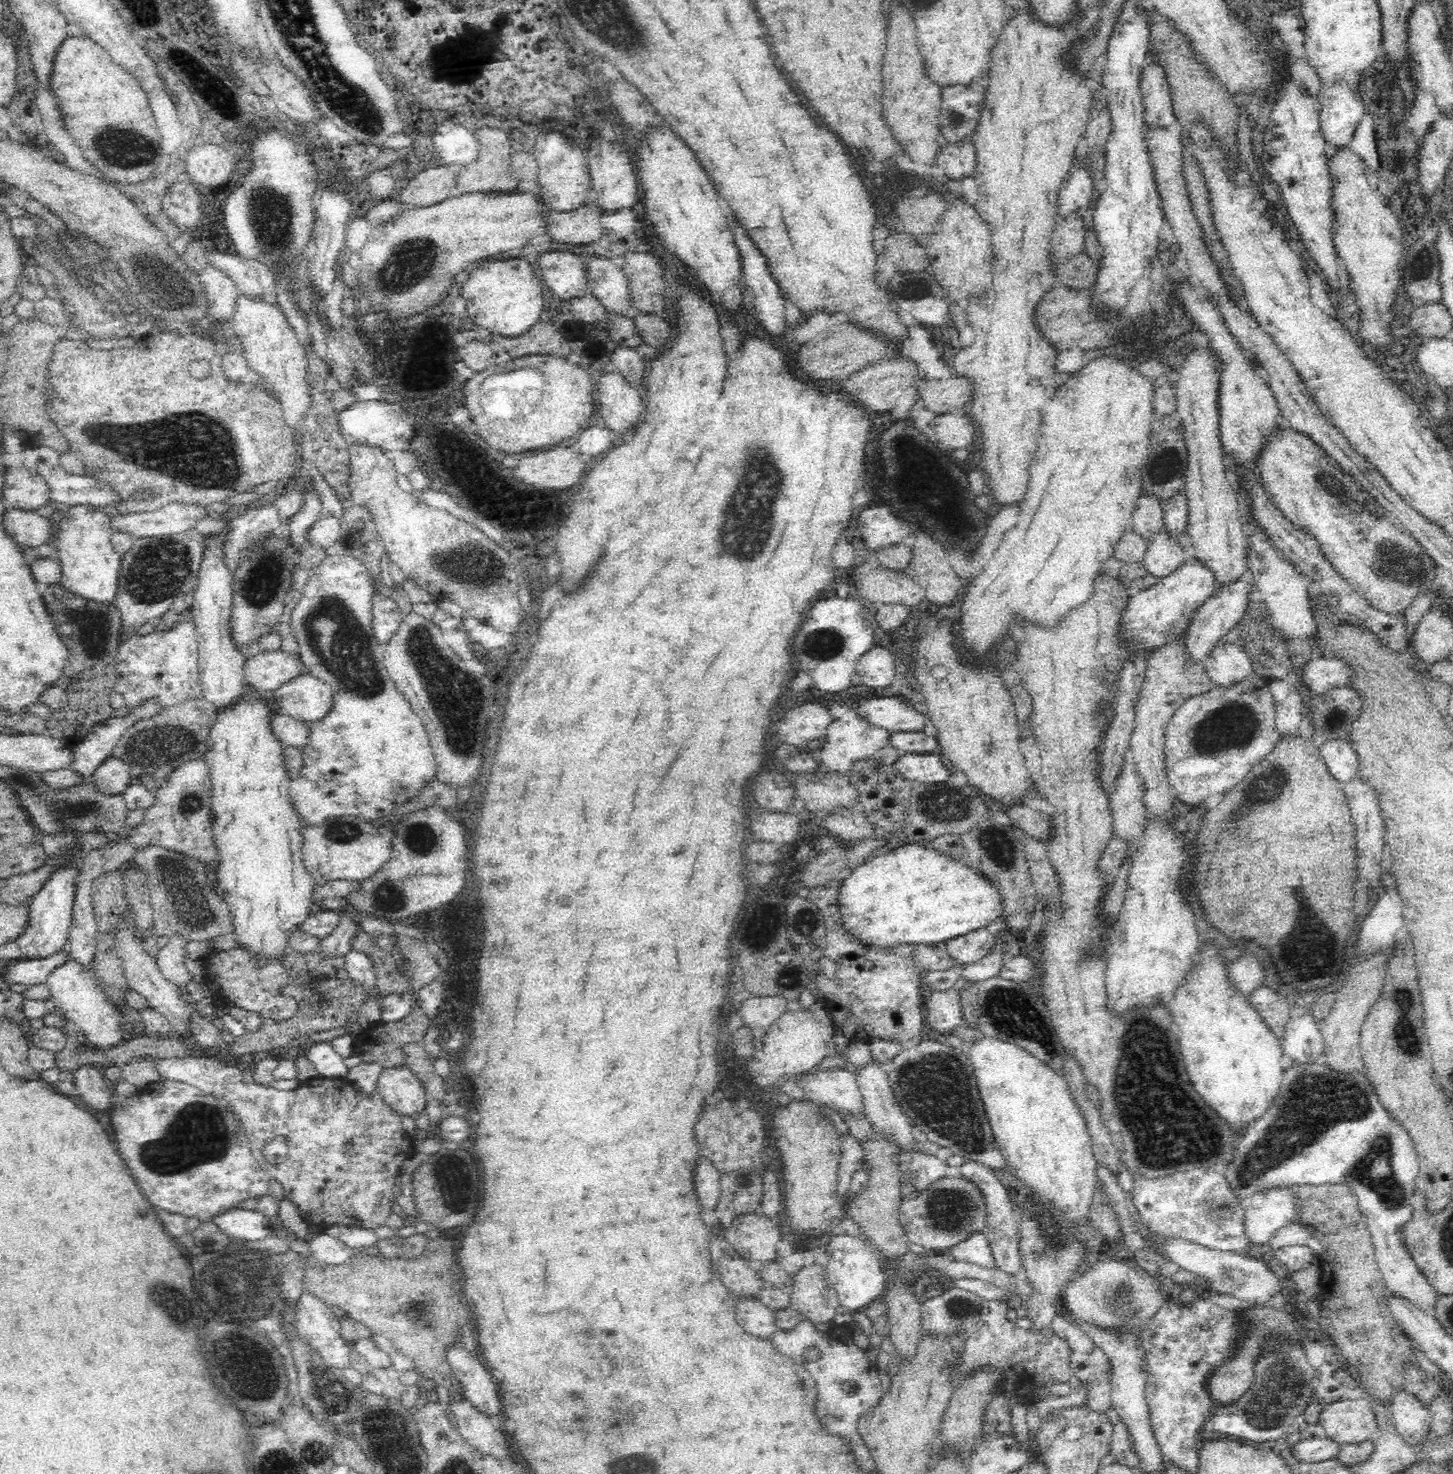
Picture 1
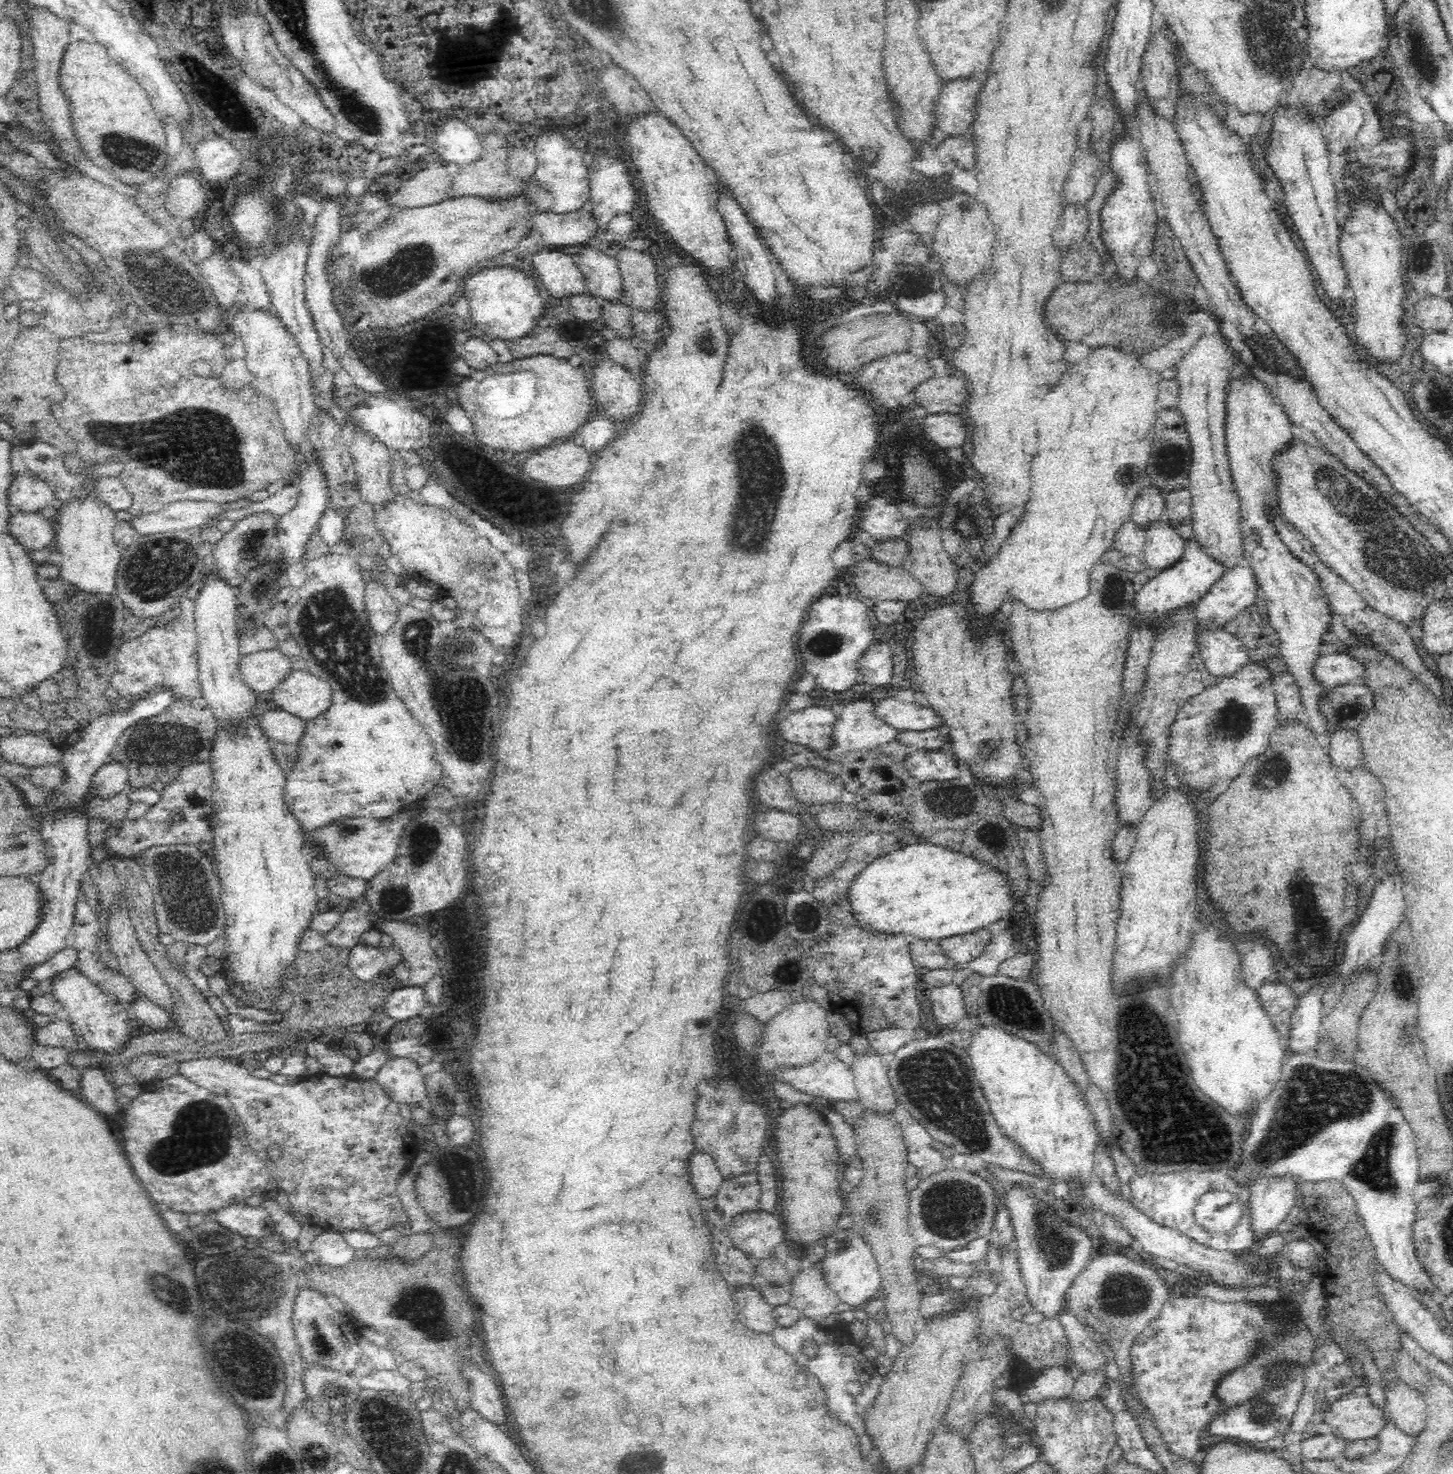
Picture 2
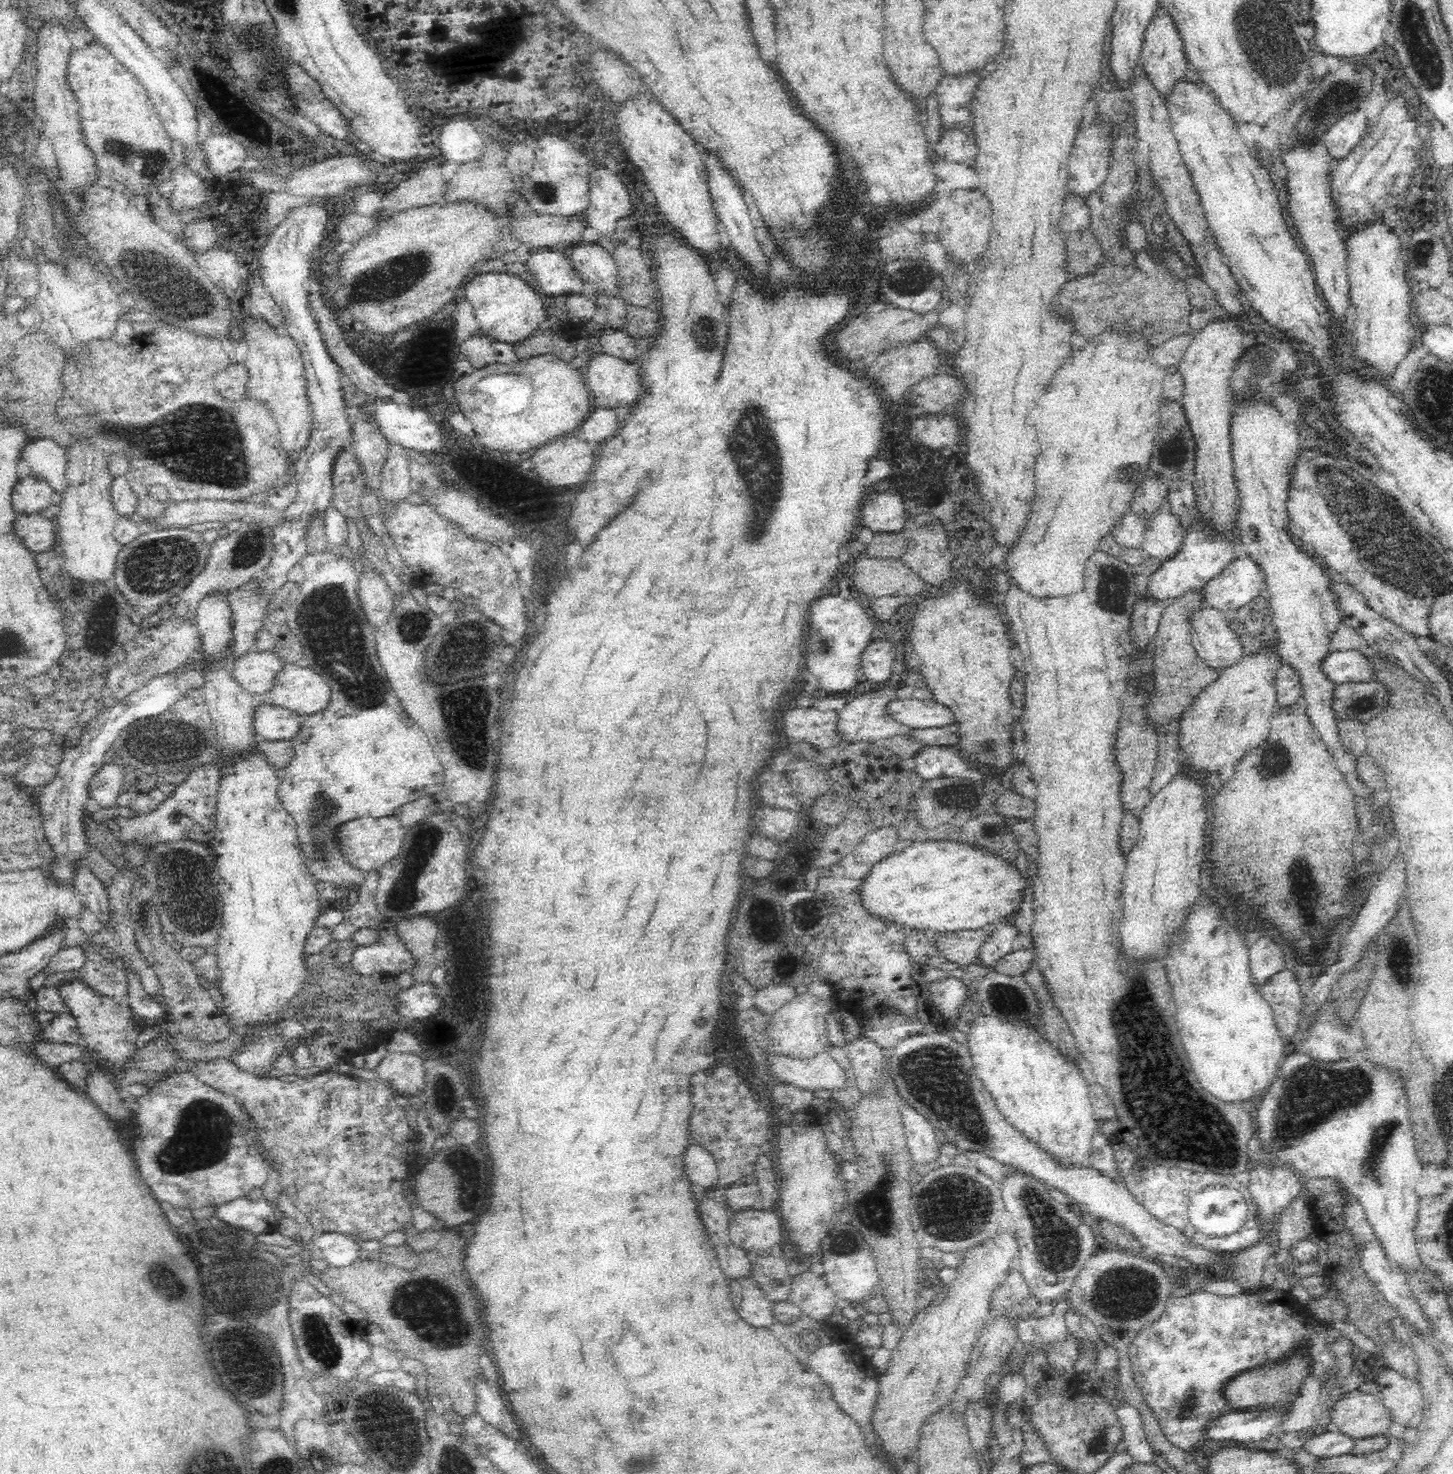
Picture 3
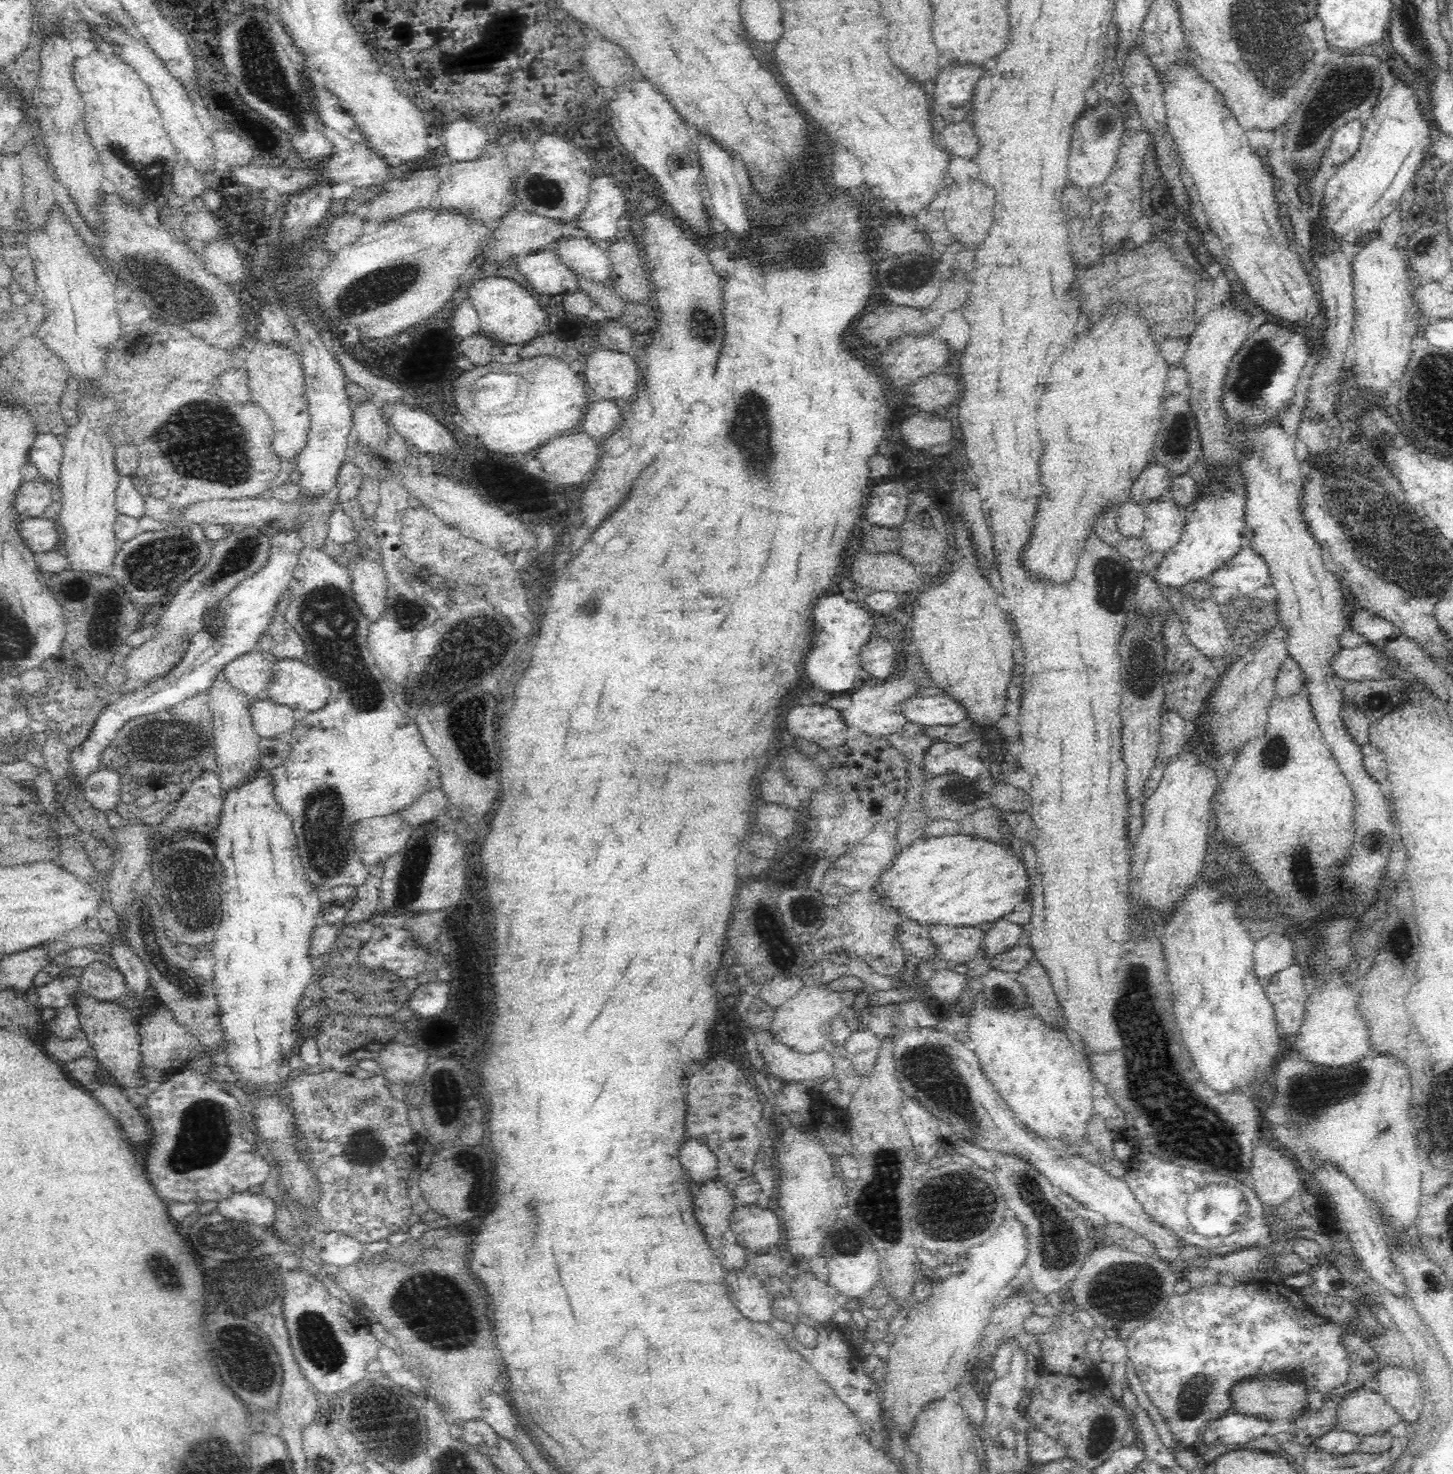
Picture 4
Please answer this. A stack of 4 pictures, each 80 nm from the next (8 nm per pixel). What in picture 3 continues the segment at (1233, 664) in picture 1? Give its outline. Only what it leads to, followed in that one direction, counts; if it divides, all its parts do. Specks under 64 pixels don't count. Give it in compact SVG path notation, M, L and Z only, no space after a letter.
M1203 606L1189 614L1191 641L1198 656L1220 672L1242 658L1243 646L1230 628L1224 610Z

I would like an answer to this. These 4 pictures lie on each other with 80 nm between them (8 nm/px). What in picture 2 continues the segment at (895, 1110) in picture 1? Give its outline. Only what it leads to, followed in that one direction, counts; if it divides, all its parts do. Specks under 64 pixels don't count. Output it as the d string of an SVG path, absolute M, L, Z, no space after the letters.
M854 1054L851 1072L860 1103L876 1111L901 1111L881 1054Z

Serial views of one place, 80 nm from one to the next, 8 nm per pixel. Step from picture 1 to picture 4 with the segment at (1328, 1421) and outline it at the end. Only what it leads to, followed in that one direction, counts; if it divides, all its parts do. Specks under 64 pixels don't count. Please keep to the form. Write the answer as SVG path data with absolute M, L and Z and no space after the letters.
M1370 1384L1348 1392L1337 1405L1336 1415L1338 1415L1336 1430L1342 1428L1361 1437L1386 1432L1403 1420L1402 1415L1396 1411L1396 1407L1388 1403L1386 1397Z

